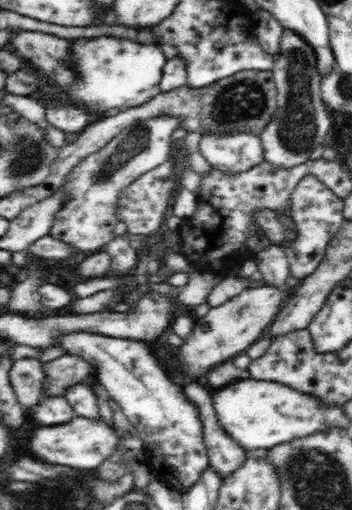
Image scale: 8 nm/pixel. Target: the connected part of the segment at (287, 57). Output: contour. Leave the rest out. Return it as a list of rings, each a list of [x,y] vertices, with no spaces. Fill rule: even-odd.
[[[285,30],[280,51],[273,57],[276,113],[270,117],[270,123],[266,123],[259,138],[263,145],[263,159],[279,169],[290,169],[318,154],[326,133],[330,131],[331,111],[321,98],[322,77],[316,68],[316,53],[301,35]]]

